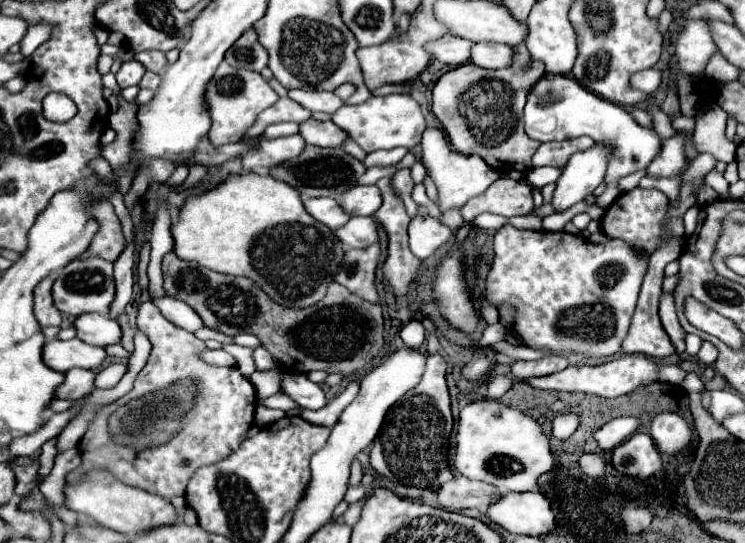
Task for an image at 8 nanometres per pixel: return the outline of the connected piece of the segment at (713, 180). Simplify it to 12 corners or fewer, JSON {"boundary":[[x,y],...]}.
{"boundary":[[717,169],[705,175],[705,185],[713,187],[721,197],[729,183],[725,181],[723,173]]}

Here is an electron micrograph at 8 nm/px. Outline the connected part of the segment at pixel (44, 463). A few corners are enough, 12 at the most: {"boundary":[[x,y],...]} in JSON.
{"boundary":[[57,437],[41,447],[39,455],[41,467],[39,471],[43,477],[47,477],[51,467],[55,453],[53,451],[57,445]]}

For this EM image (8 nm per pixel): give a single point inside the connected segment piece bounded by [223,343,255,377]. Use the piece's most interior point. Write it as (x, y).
(242, 355)

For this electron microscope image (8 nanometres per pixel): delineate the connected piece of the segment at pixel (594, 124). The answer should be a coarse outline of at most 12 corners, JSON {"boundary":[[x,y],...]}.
{"boundary":[[545,73],[525,103],[541,143],[589,135],[615,149],[601,203],[661,149],[621,105]]}

